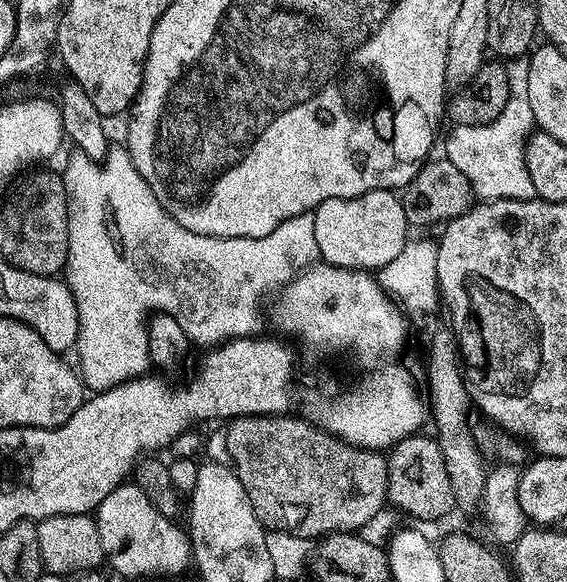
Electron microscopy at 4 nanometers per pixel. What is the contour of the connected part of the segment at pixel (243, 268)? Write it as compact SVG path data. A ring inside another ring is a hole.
M112 146L107 152L104 165L98 165L94 160L78 153L72 154L72 156L72 159L67 163L67 168L62 168L61 171L63 184L67 186L68 198L73 204L69 211L69 222L67 225L69 229L69 249L67 250L65 282L70 287L77 301L79 313L77 356L79 355L79 363L83 366L81 379L92 392L107 391L109 388L127 383L131 379L140 378L146 372L143 370L146 369L147 362L149 362L146 324L149 313L164 311L173 317L177 317L181 329L185 329L188 340L192 344L207 343L206 345L218 345L226 343L229 339L245 339L254 336L258 332L255 330L259 327L259 303L265 302L274 291L277 291L277 293L282 292L296 276L302 275L308 267L312 266L319 259L319 250L315 240L314 214L308 213L298 215L292 219L286 219L284 223L277 225L277 229L273 229L273 233L269 233L265 237L257 237L256 239L250 239L249 237L218 239L212 235L202 235L201 233L187 231L165 210L161 205L161 201L157 201L153 189L141 177L141 173L137 173L137 169L133 165L131 155L128 153L126 146Z

